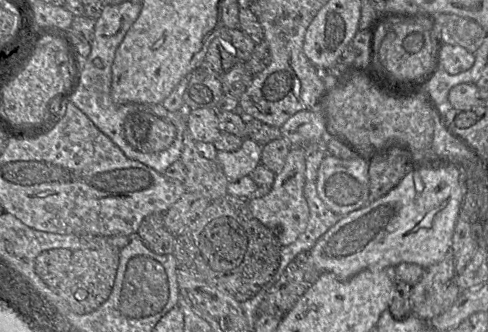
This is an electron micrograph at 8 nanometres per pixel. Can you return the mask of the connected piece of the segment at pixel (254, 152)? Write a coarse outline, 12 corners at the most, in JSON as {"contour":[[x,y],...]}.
{"contour":[[248,138],[216,162],[229,180],[248,176],[261,162],[262,146]]}

